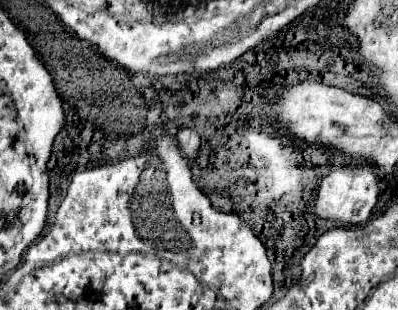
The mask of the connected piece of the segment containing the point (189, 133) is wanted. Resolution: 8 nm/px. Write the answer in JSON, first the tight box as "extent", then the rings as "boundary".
{"extent":[177,128,199,158],"boundary":[[[183,128],[183,130],[177,132],[177,140],[179,140],[181,152],[187,158],[195,158],[197,148],[199,148],[199,134],[197,134],[197,130],[195,128]]]}

